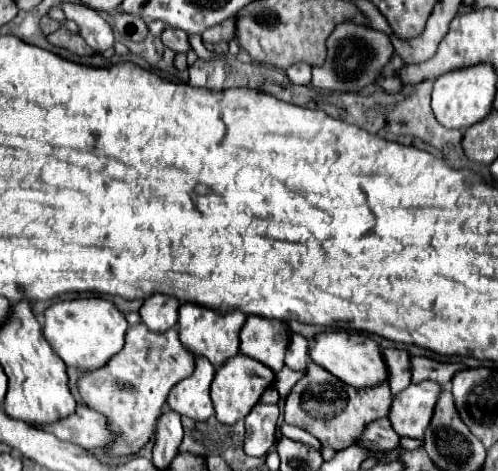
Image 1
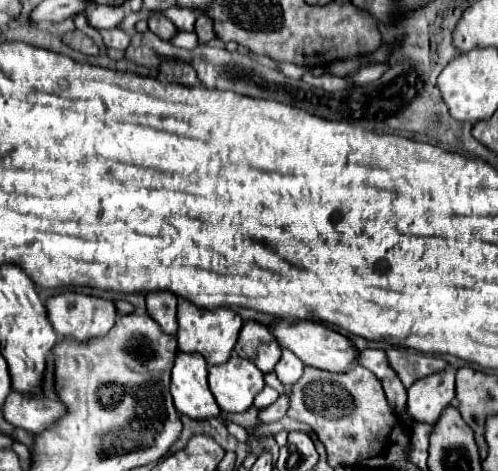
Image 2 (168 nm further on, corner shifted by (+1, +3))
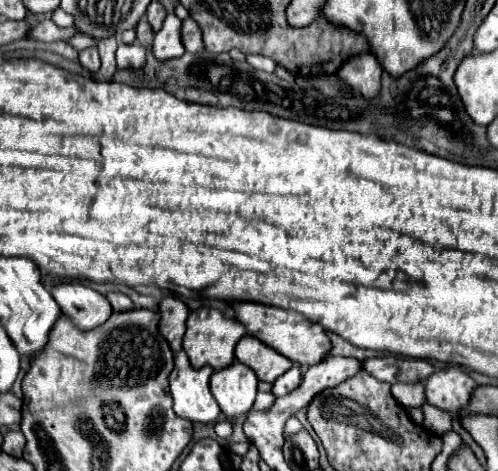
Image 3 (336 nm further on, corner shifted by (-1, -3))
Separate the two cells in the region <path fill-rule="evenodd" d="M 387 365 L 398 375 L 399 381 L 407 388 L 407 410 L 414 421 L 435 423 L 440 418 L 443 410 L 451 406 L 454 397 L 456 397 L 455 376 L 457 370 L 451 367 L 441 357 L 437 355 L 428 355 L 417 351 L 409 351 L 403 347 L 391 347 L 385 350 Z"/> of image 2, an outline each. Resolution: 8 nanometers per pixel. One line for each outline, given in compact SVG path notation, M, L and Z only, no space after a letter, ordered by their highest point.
M391 347L385 350L387 365L398 375L399 381L408 389L417 380L447 368L449 364L437 355L428 355L409 351L403 347Z
M450 365L429 374L407 389L407 410L414 421L435 423L456 397L457 370Z

